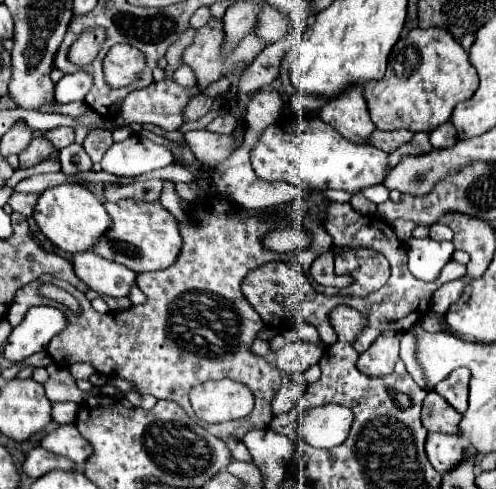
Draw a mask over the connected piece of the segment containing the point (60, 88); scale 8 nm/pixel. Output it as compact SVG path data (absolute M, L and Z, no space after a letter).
M78 69L72 75L64 75L56 83L54 97L58 103L70 103L70 101L84 101L86 93L90 91L94 79L86 69Z

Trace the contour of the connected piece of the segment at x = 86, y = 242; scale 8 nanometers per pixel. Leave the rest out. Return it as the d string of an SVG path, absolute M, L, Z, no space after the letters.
M58 185L46 189L36 203L34 219L42 233L56 247L72 255L80 251L92 251L98 239L102 239L106 231L112 227L112 219L104 211L104 203L86 185Z

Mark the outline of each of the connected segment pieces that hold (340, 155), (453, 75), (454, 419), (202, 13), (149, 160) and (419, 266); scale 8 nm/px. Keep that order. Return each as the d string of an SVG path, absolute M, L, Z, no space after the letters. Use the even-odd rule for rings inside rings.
M320 115L307 116L307 129L292 131L287 116L268 125L256 147L250 151L250 163L254 173L268 183L286 181L298 189L340 189L350 195L360 193L366 187L384 183L388 169L388 155L372 145L356 145L346 141L336 129L328 127Z
M412 29L406 37L400 37L392 47L388 69L384 79L370 81L366 91L366 103L370 107L372 121L382 131L408 129L412 133L430 131L450 121L454 107L460 101L468 101L478 87L478 73L468 61L462 45L448 35L448 31ZM408 73L412 73L408 77Z
M430 391L424 399L422 407L422 423L428 431L438 433L460 433L458 423L462 415L450 407L450 403L440 397L436 391Z
M201 7L192 15L190 25L195 29L203 27L208 23L210 17L211 13L209 7Z
M132 135L122 143L114 143L102 157L102 171L112 175L144 175L172 163L172 151L146 137Z
M408 239L408 265L416 279L436 281L442 267L452 259L454 245L450 241L438 243L434 239Z

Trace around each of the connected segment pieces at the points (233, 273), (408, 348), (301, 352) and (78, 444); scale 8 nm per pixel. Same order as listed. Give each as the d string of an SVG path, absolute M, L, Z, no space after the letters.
M212 197L206 203L198 205L194 219L196 219L194 225L180 223L184 247L180 251L178 261L172 267L168 267L168 271L152 271L152 273L138 275L140 289L148 297L146 305L136 305L136 307L132 305L126 311L102 315L92 309L84 293L74 295L82 305L82 315L78 317L74 313L66 315L68 327L50 341L48 353L52 361L60 367L66 367L66 361L68 363L88 361L102 375L108 375L108 377L116 375L126 381L132 381L140 393L150 393L156 399L176 401L194 421L196 421L196 415L188 401L188 393L192 387L206 381L220 381L220 379L238 381L254 393L254 409L252 413L246 415L246 425L244 425L244 419L238 419L238 421L230 421L228 425L206 425L206 429L220 439L230 435L240 439L250 429L266 429L270 425L272 421L270 401L282 383L280 371L264 357L256 357L250 351L250 345L256 339L256 333L264 327L264 323L260 315L246 303L240 291L240 283L246 277L246 273L260 267L260 263L282 261L282 257L276 251L268 251L266 247L260 247L260 235L264 235L264 231L270 231L270 227L264 229L262 215L240 217L238 207L226 199Z
M402 333L400 337L400 359L406 363L408 371L412 373L412 377L416 379L416 383L428 391L428 383L424 377L424 371L420 367L420 363L416 361L416 337L412 333Z
M296 341L296 343L286 343L284 349L276 351L272 355L274 365L280 371L290 371L290 373L304 373L308 367L316 365L324 355L324 347L308 341Z
M60 425L56 431L42 439L42 447L56 455L68 457L70 461L84 465L92 455L92 445L76 431L74 425Z

